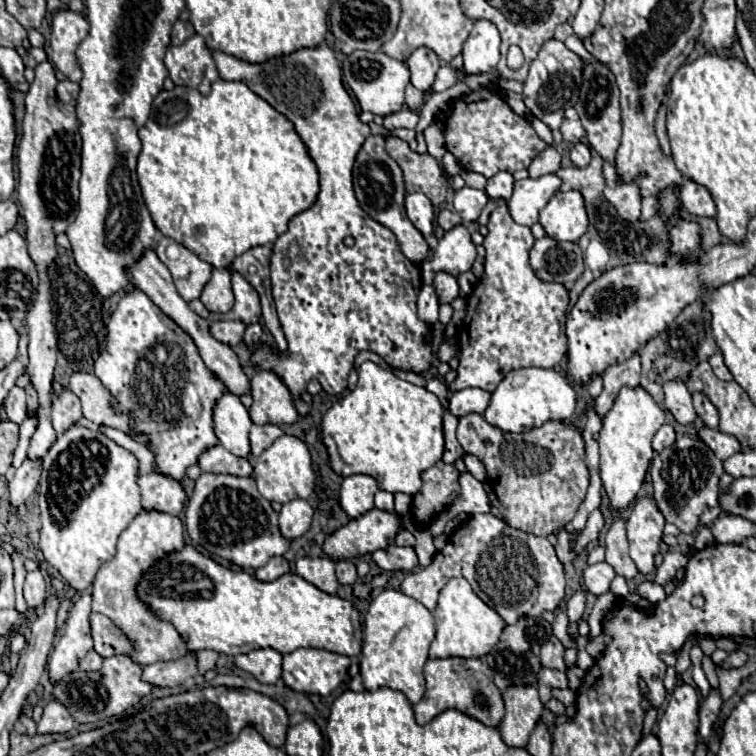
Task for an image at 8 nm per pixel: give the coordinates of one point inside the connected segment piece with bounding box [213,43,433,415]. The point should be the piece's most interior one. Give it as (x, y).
(333, 301)

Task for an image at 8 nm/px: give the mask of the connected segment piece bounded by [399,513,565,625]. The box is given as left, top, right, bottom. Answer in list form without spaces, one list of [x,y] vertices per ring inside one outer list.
[[[491,513],[471,515],[469,525],[459,527],[447,539],[447,545],[435,553],[429,567],[405,575],[399,591],[433,611],[437,607],[439,591],[455,573],[465,577],[477,597],[493,607],[509,625],[519,617],[539,617],[543,611],[555,611],[565,595],[563,565],[557,559],[553,545],[545,537],[509,527]]]

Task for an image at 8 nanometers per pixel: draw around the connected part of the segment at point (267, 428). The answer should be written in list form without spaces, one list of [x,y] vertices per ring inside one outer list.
[[[253,425],[251,427],[251,433],[249,433],[253,457],[259,457],[281,435],[283,435],[283,431],[277,425]]]

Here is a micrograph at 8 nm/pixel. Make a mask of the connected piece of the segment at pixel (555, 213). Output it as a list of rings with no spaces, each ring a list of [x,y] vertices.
[[[555,193],[551,201],[541,209],[539,223],[545,229],[547,237],[555,241],[579,241],[579,237],[587,231],[589,223],[581,193]]]

